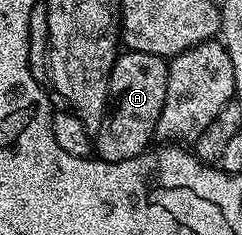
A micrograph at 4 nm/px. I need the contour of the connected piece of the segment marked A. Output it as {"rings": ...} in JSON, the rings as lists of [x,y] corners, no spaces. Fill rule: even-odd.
{"rings":[[[123,50],[110,71],[110,97],[106,120],[94,139],[97,158],[115,163],[142,154],[155,142],[156,121],[164,109],[168,63],[161,55]]]}

